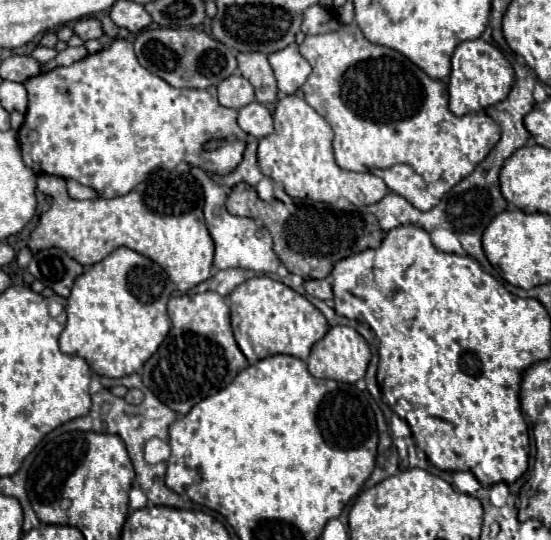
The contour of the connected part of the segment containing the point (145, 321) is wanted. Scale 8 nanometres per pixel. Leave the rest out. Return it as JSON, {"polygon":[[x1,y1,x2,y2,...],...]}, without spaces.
{"polygon":[[130,248,114,250,76,278,68,296,68,322,60,334,60,350,82,356,100,376,134,374,158,350,172,326,166,304,174,288,168,274,150,258]]}

